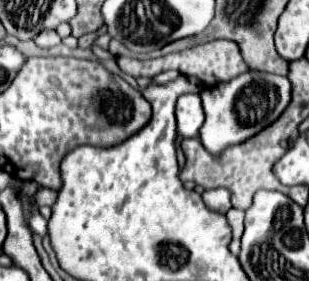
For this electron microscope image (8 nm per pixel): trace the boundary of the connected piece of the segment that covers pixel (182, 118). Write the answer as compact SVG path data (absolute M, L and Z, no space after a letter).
M197 93L181 95L177 99L175 117L177 117L177 131L183 137L197 137L199 129L203 127L203 121L205 121L199 95Z

